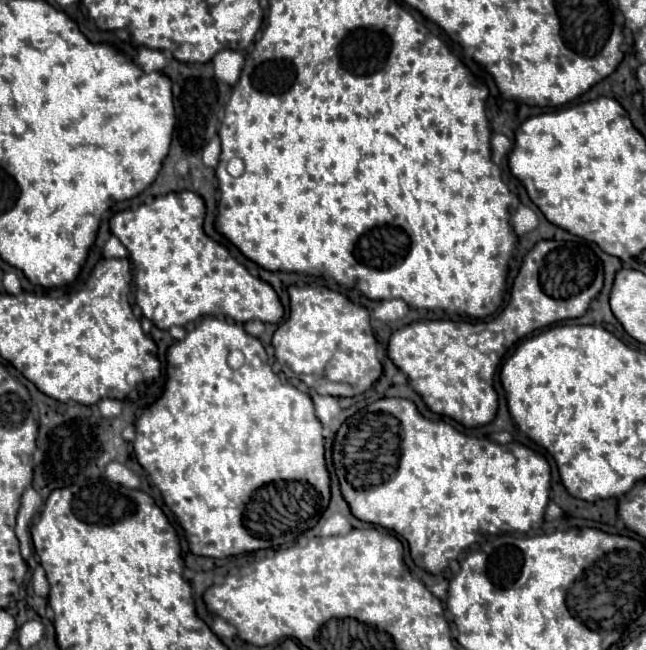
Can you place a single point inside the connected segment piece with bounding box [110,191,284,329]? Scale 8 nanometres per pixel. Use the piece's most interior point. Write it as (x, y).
(181, 275)

